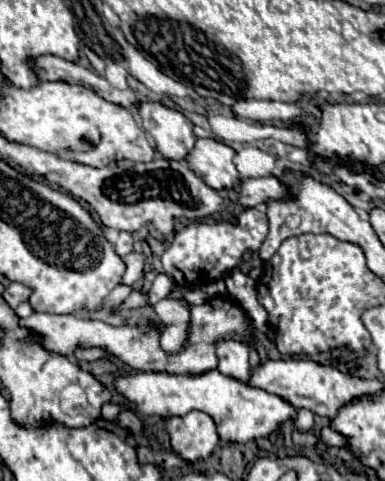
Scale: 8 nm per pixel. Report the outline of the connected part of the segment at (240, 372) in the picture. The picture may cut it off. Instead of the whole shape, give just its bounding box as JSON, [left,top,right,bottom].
[217,339,251,381]

